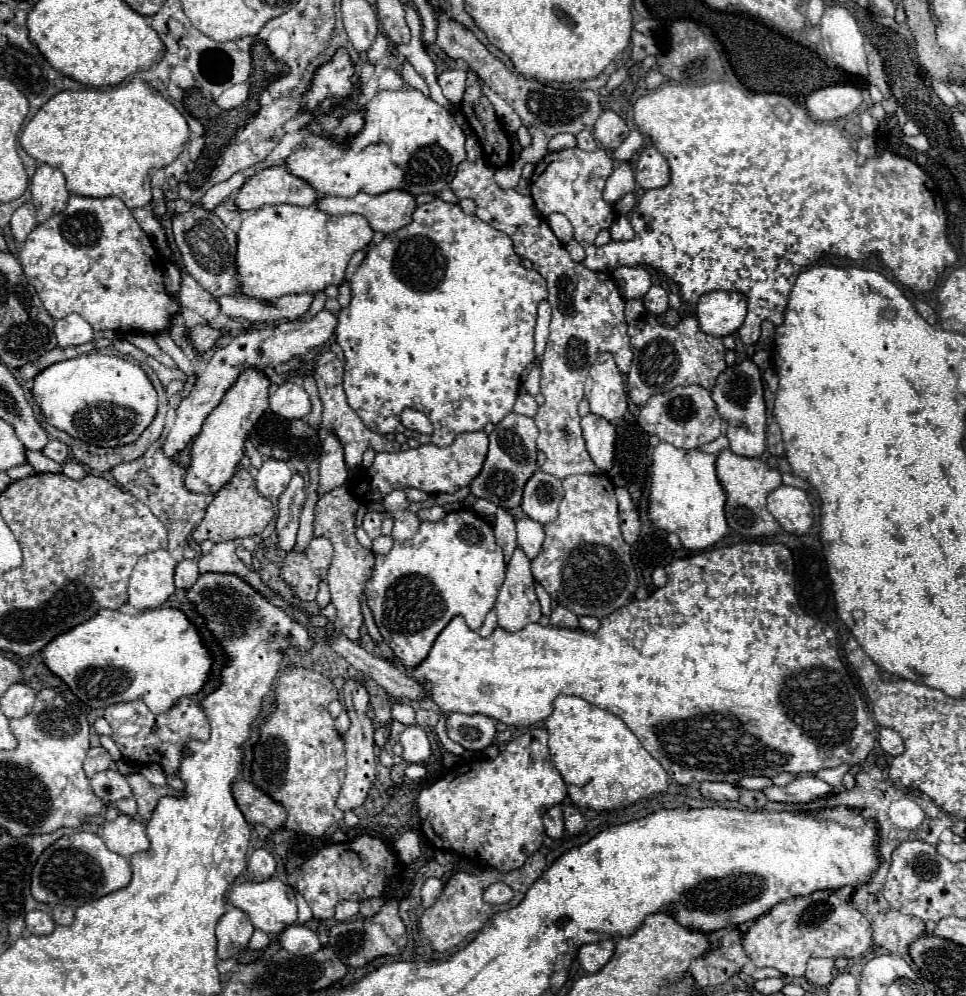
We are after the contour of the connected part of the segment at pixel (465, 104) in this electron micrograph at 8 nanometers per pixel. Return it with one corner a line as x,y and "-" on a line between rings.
468,72
468,82
466,82
466,92
460,104
470,128
478,136
482,150
484,150
484,160
494,166
502,168
508,164
508,152
510,152
510,142
508,134
502,128
490,100
482,94
478,76
474,72

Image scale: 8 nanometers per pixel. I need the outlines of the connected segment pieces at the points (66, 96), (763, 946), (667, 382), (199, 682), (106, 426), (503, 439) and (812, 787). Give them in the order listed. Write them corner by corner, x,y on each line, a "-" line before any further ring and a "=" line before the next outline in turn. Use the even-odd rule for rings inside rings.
134,78
114,88
58,92
26,124
20,146
38,162
58,168
72,194
118,196
134,210
152,202
152,174
178,158
188,136
184,116
156,88
=
818,890
810,896
798,896
798,898
790,898
784,900
780,904
776,904
770,912
762,914
756,924
744,934
742,938
744,950
748,954
748,958
758,966
772,966
776,970
780,970
784,976
804,976
806,972
806,962
812,956
820,956
820,958
856,958
862,956
868,946
872,944
872,928
870,922
850,906
850,902
844,902
840,898
836,898
836,894
832,890
=
642,316
636,324
628,326
628,336
634,354
628,372
628,396
636,406
646,404
646,400
658,392
670,392
670,388
676,386
700,384
712,390
716,378
726,370
726,348
722,338
704,334
698,326
698,320
692,316
684,318
676,328
662,326
654,316
=
156,608
136,614
124,614
120,610
98,610
90,620
50,640
50,644
46,644
40,654
48,670
54,676
62,678
74,692
74,696
78,696
92,708
106,708
118,702
142,700
152,712
166,712
178,698
200,692
212,666
212,656
202,644
198,630
176,608
=
92,352
92,354
76,356
72,360
62,360
62,362
56,362
52,366
44,368
42,372
38,372
32,382
34,382
34,386
32,386
34,400
42,408
46,422
78,440
86,440
88,444
94,444
94,446
114,448
114,446
134,442
146,430
146,426
154,420
156,408
158,408
156,392
152,388
152,382
148,380
146,372
120,356
106,356
106,354
=
510,412
500,424
496,424
496,428
490,434
490,450
488,450
484,468
470,484
472,494
476,498
492,500
494,504
498,504
500,508
506,508
506,510
520,506
524,484
538,468
536,466
536,454
538,454
536,438
538,438
538,428
536,428
534,420
528,416
=
814,774
800,776
792,784
784,786
784,788
770,786
770,788
764,790
764,794
768,796
768,800
774,800
774,802
790,802
790,804
814,802
818,798
832,796
834,792
838,792
838,790
832,788
830,784
826,784
824,780
818,780

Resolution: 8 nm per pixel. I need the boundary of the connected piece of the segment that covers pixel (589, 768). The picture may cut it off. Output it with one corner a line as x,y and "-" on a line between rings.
558,696
554,700
554,712
546,718
546,728
550,734
548,748
552,756
552,764
562,774
570,800
580,808
592,808
592,810
616,810
630,806
632,802
646,798
656,792
664,792
668,788
668,774
666,770
654,760
640,740
632,734
632,730
614,714
586,702
578,696

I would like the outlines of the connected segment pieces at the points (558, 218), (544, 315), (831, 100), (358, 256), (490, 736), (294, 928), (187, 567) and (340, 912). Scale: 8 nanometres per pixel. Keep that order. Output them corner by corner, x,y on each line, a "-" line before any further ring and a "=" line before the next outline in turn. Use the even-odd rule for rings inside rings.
552,214
552,216
547,217
547,222
562,244
568,244
572,240
572,224
570,224
570,220
566,216
=
544,300
538,306
538,322
536,322
536,362
542,362
546,340
548,340
548,324
550,324
550,304
=
834,84
812,92
806,98
806,108
812,120
830,122
852,114
862,104
862,92
852,84
=
360,250
360,252
356,252
356,254
350,258
348,268
346,268
346,278
344,278
344,282
350,282
350,280
352,280
352,276
354,276
356,268
358,268
358,266
360,266
360,262
364,260
364,256
366,256
366,252
364,252
364,250
=
450,714
448,736
466,750
484,750
496,737
496,722
484,714
=
292,924
280,934
280,946
296,956
308,956
320,950
320,940
316,932
312,932
308,926
=
182,560
178,562
176,566
176,572
174,572
174,584
176,588
182,588
182,590
188,590
194,586
196,578
198,578
198,566
194,560
=
342,900
336,906
336,920
350,920
352,916
358,914
358,902
352,900

